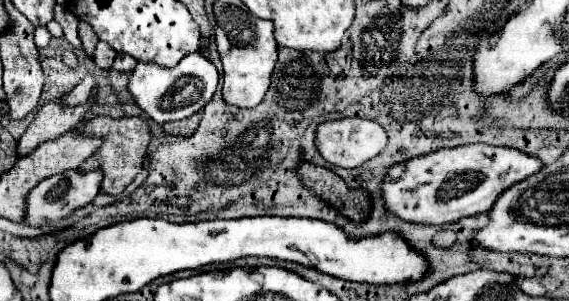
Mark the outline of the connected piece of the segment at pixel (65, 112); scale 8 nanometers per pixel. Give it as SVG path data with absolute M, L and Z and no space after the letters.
M97 87L91 91L89 99L77 107L69 107L61 99L47 101L37 111L37 117L31 121L31 125L19 139L19 147L17 147L19 155L29 155L39 143L57 139L59 135L71 131L77 123L83 121L87 111L95 105L95 95L97 95Z

